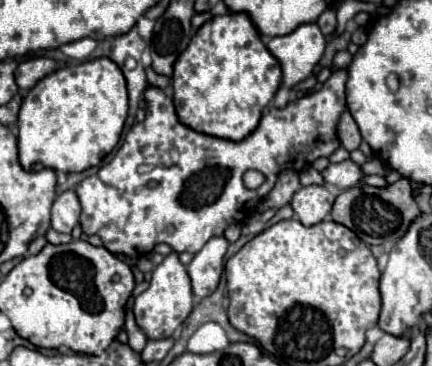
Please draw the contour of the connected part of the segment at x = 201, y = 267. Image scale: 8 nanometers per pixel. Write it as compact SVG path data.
M219 235L205 243L205 247L187 265L187 273L193 283L193 293L197 297L207 297L217 289L223 273L223 257L227 253L229 241Z

